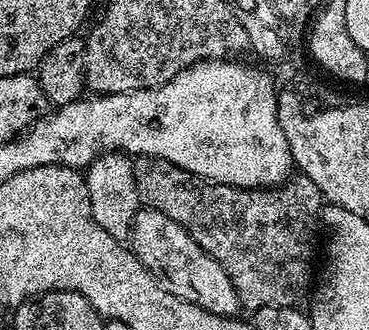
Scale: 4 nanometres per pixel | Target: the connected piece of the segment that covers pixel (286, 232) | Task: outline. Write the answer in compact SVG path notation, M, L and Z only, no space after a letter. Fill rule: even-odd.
M140 157L135 162L135 179L139 201L148 210L165 212L169 220L177 220L189 236L225 268L225 276L233 284L240 307L254 312L266 306L299 306L313 282L311 261L315 258L315 229L320 229L325 205L323 193L306 176L292 176L286 182L270 188L242 190L220 182L198 178L193 172L164 158Z

